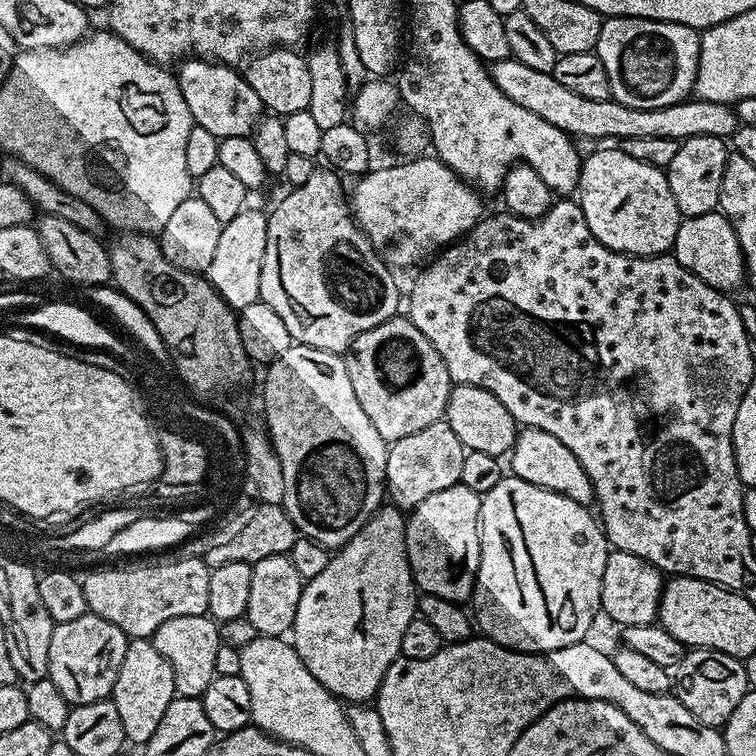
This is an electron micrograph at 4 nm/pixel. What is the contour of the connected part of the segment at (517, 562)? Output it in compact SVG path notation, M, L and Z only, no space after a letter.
M508 474L494 486L494 490L483 493L480 502L480 561L478 562L478 574L476 575L476 588L472 592L471 607L476 607L474 620L485 637L495 640L505 648L515 648L518 652L553 652L559 648L565 648L571 644L581 643L584 636L592 628L596 620L596 612L601 611L600 595L602 594L602 570L606 570L606 558L610 551L607 536L603 527L595 515L588 513L589 509L583 504L566 498L560 492L546 490L542 486L534 486L522 478Z

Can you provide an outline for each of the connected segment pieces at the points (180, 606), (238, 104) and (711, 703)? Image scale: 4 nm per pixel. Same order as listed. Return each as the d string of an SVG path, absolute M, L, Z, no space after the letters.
M198 556L145 568L100 568L83 577L82 583L87 611L114 622L129 638L151 638L170 618L203 616L208 610L210 570Z
M191 57L185 59L179 68L176 72L179 89L190 109L193 123L214 134L216 139L251 137L265 107L235 67L208 58Z
M694 648L685 651L684 657L674 669L674 694L702 722L711 728L723 729L724 723L734 714L738 702L750 690L748 665L730 654L722 654L709 648Z

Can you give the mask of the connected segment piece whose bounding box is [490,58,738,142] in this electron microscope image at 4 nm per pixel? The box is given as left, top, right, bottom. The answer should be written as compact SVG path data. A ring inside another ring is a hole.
M511 58L494 62L490 65L490 71L494 86L498 86L506 98L518 102L518 106L538 114L538 118L550 122L550 126L558 126L558 130L573 138L582 136L586 140L600 140L596 142L619 142L626 138L670 138L679 141L695 136L730 138L738 123L735 107L722 102L689 98L654 110L638 110L622 106L622 102L611 98L582 98L582 94L574 94L567 86L561 86L551 72L534 70Z

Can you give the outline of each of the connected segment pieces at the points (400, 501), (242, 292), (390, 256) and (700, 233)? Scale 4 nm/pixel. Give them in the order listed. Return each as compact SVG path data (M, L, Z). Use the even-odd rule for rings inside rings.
M447 419L418 430L418 434L391 441L384 479L387 499L401 510L411 510L418 506L418 502L430 498L430 494L438 494L438 490L446 490L446 486L458 484L465 451L458 434L450 430Z
M253 206L245 207L238 218L230 218L220 230L218 247L210 262L206 279L212 283L212 289L234 310L239 310L260 300L262 286L262 258L266 258L267 215Z
M425 154L419 158L408 158L396 163L400 164L392 164L389 168L380 168L377 172L372 170L361 175L355 181L356 189L353 192L351 189L350 207L352 215L356 217L356 223L364 231L365 238L371 242L381 260L393 269L399 270L408 268L411 264L419 265L459 240L481 220L486 209L480 205L481 193L468 181L455 176L435 155Z
M719 210L681 219L674 255L679 264L689 268L698 278L702 278L702 282L725 294L735 293L735 288L745 283L746 269L738 234L734 234L734 226L730 226L730 222Z

